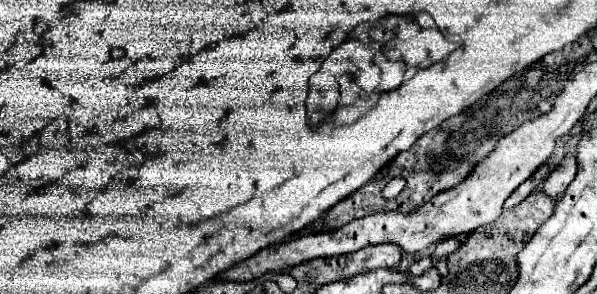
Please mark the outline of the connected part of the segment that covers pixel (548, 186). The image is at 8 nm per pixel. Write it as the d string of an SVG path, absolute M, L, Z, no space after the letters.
M566 155L560 165L546 177L546 181L542 183L542 191L548 193L548 197L558 199L564 195L564 191L568 189L568 185L574 181L574 175L578 171L576 165L576 157L574 155Z

